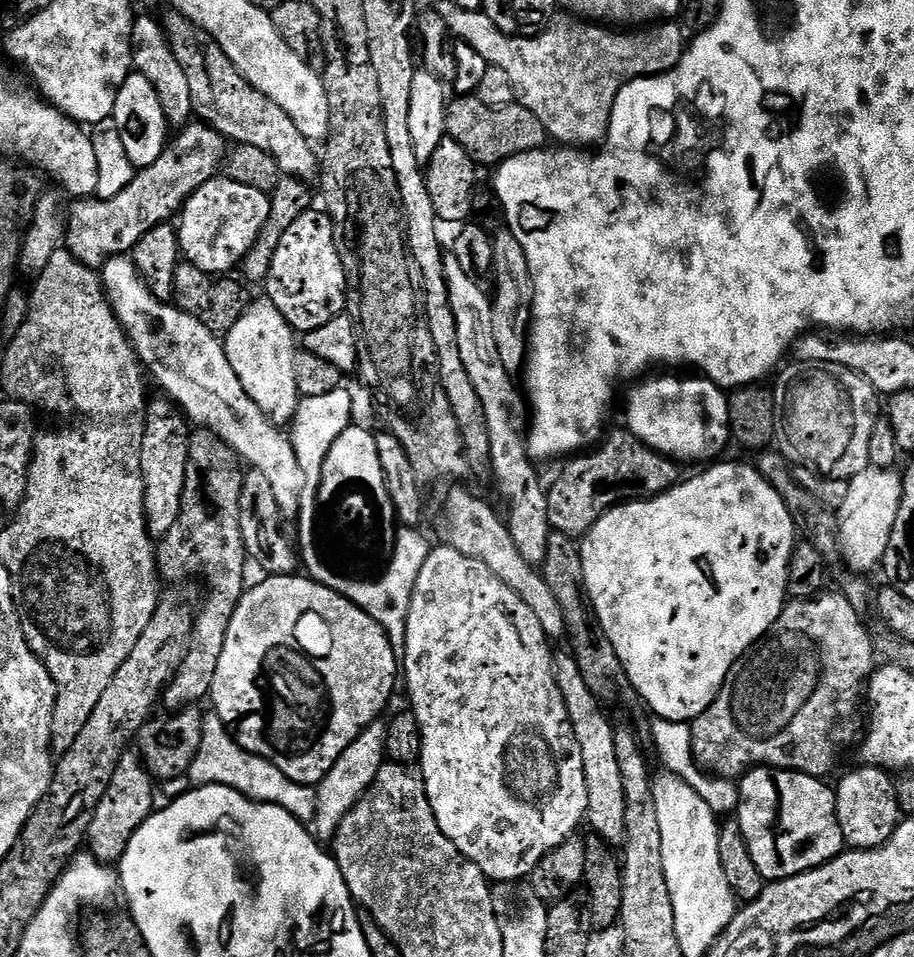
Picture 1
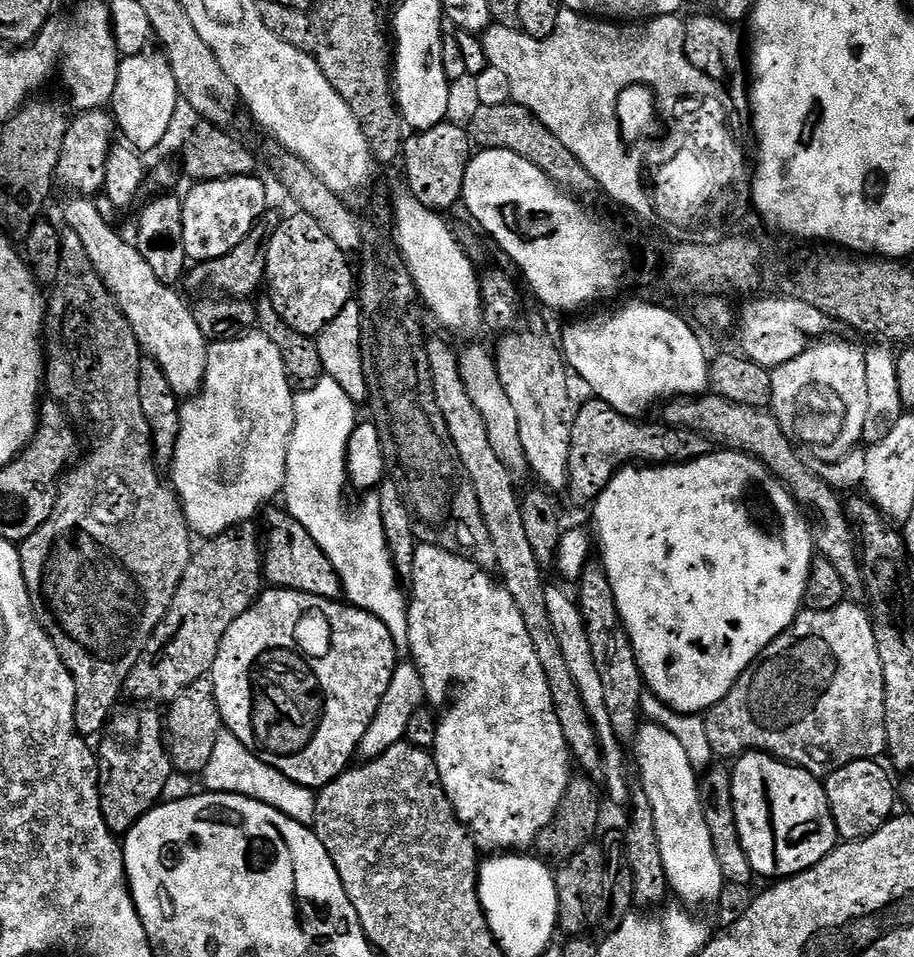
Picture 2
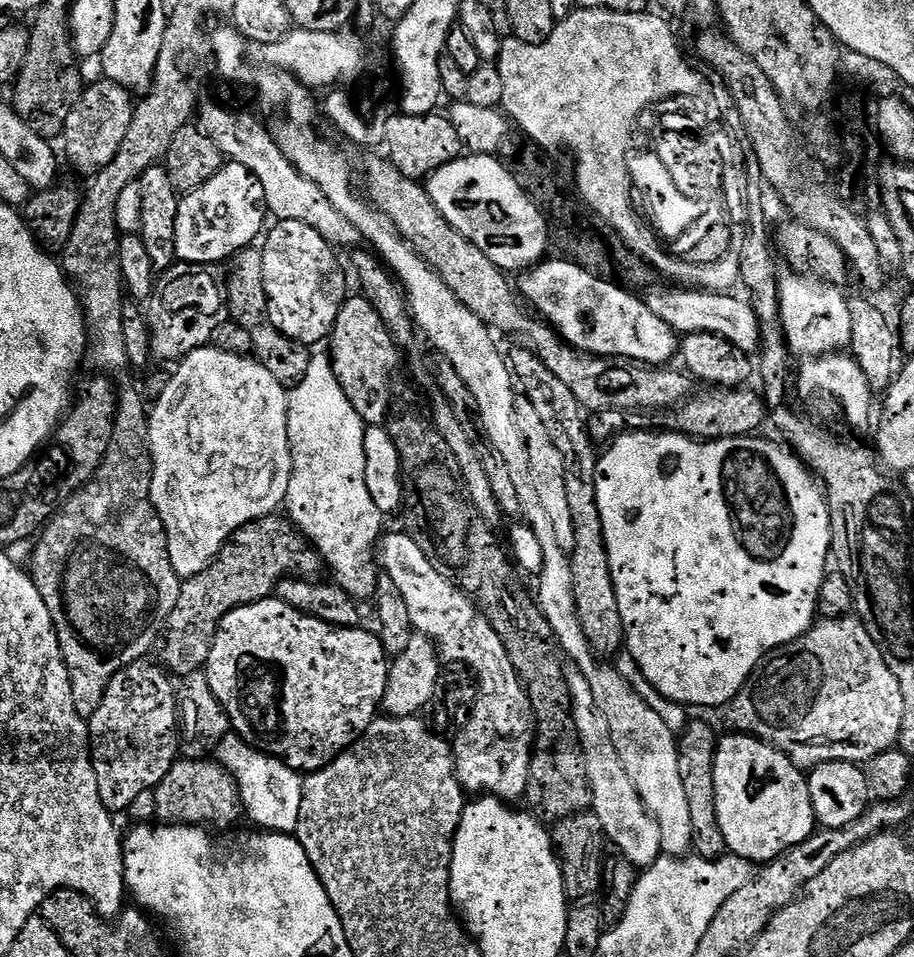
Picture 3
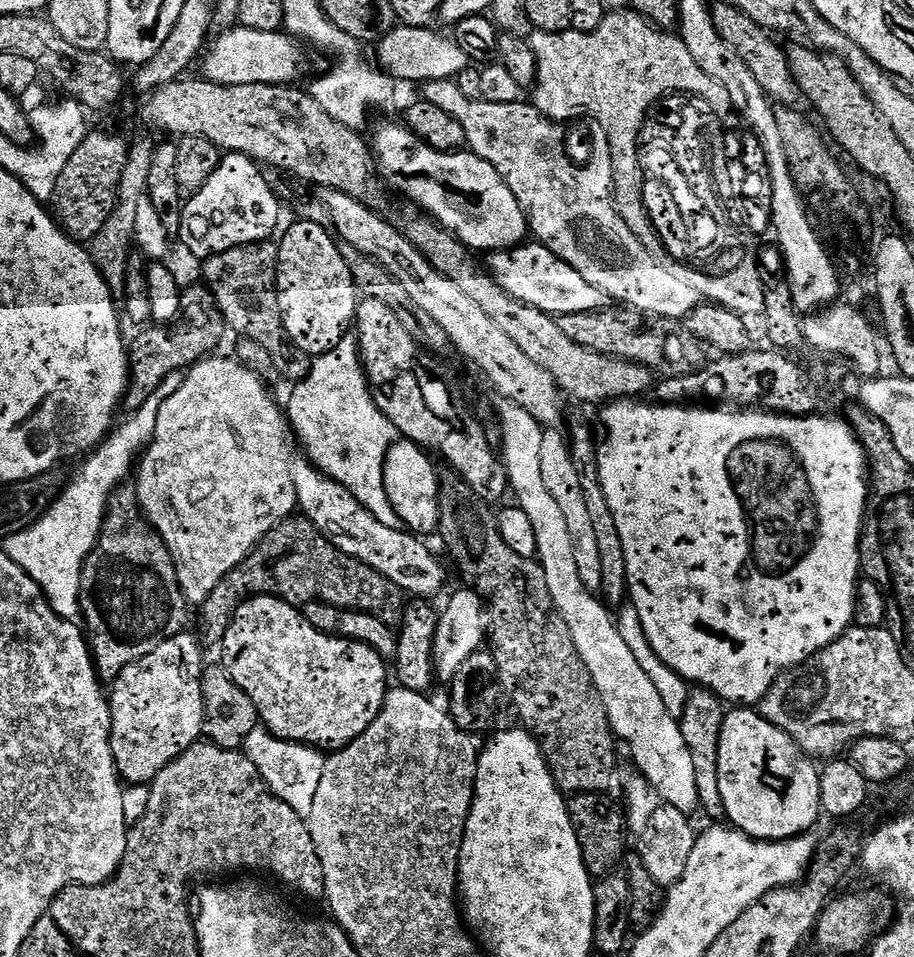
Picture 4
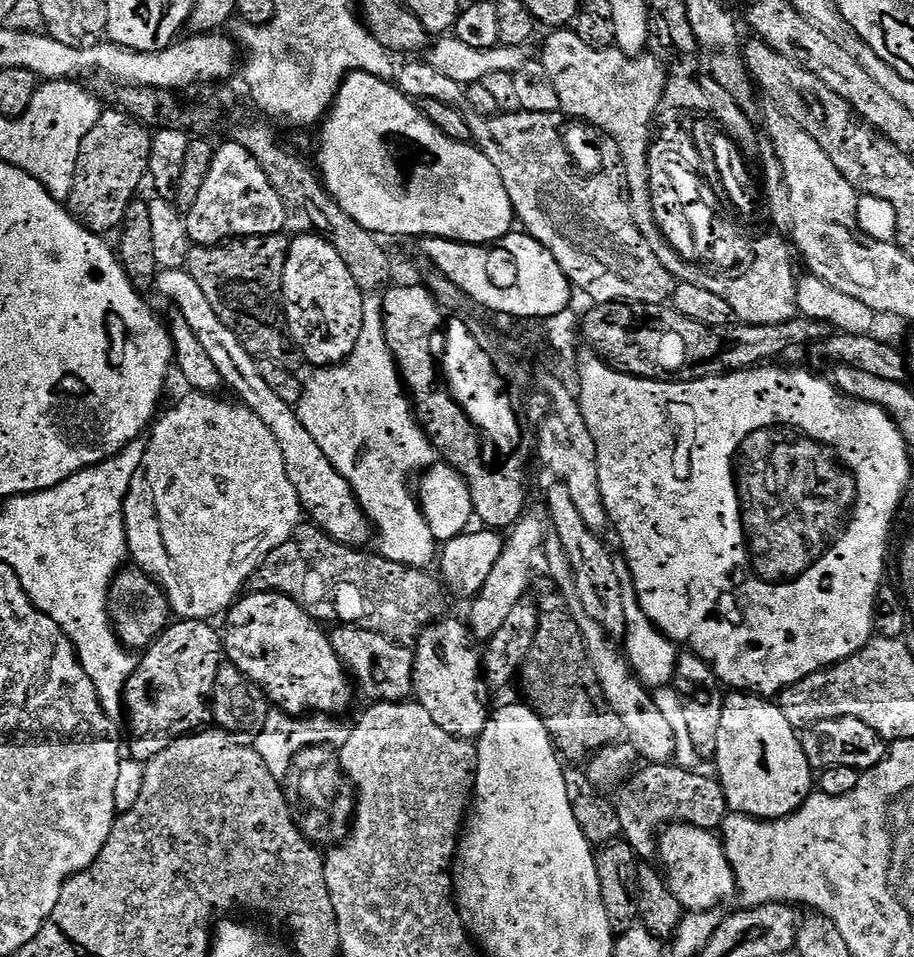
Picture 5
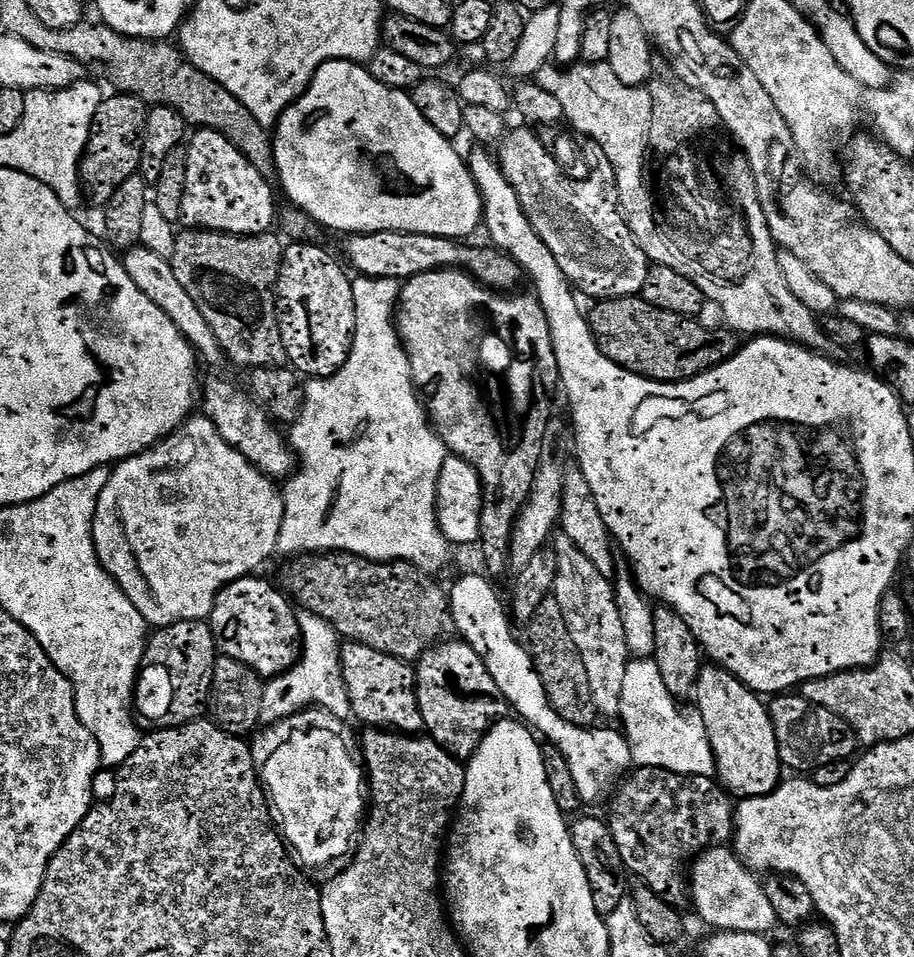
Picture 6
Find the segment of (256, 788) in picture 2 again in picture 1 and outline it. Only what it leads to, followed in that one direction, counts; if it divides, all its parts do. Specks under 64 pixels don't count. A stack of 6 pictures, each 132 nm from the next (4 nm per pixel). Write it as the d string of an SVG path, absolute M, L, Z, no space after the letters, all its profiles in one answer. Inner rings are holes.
M212 714L204 722L204 738L201 750L193 762L190 771L192 784L221 784L238 790L249 800L258 800L261 804L276 804L287 810L301 822L312 822L316 819L316 788L294 782L278 770L266 758L248 752L236 741L235 735L219 716Z

